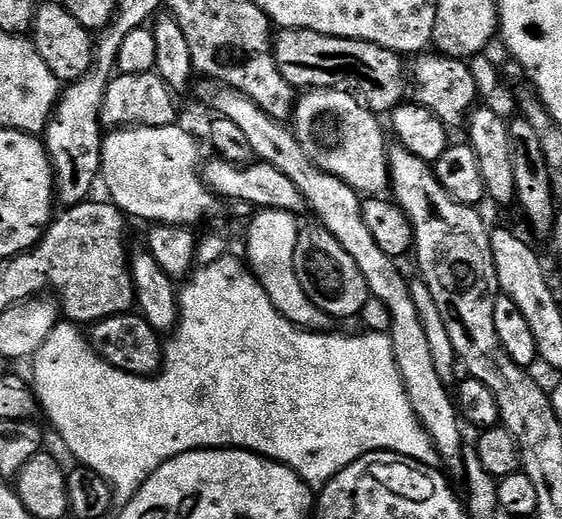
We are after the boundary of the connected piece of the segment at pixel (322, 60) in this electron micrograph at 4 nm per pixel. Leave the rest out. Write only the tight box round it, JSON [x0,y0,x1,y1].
[272,29,406,115]

